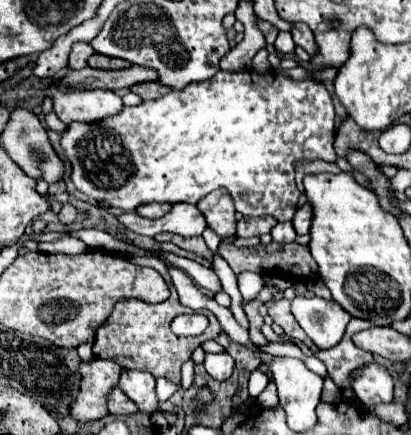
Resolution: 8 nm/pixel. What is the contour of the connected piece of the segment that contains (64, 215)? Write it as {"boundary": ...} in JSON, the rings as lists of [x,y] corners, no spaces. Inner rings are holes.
{"boundary":[[[65,203],[63,207],[61,207],[61,211],[59,211],[59,221],[61,223],[65,223],[65,225],[69,225],[69,223],[73,223],[75,219],[77,219],[77,209],[73,207],[73,205],[69,205],[69,203]]]}

